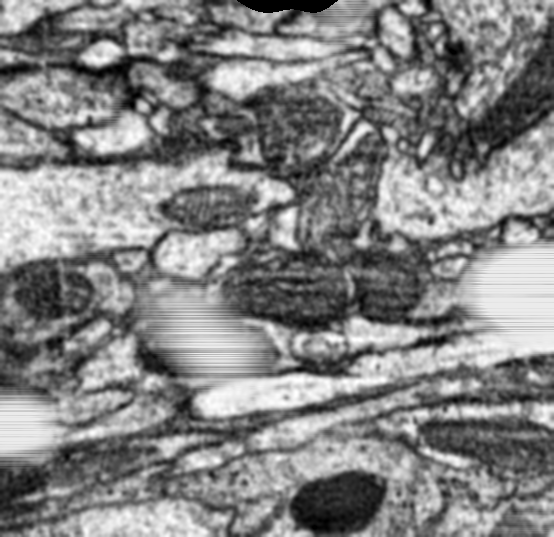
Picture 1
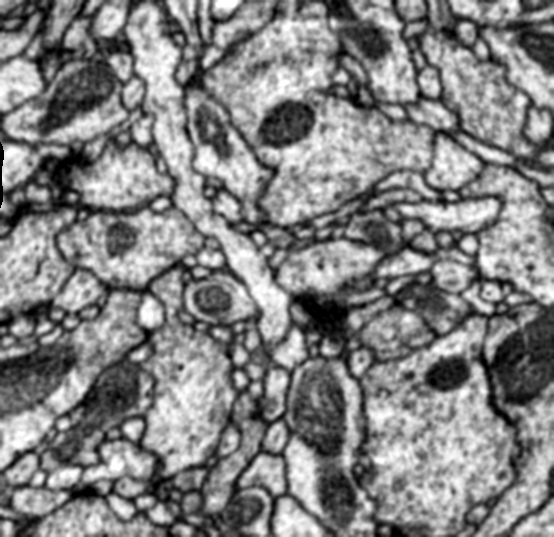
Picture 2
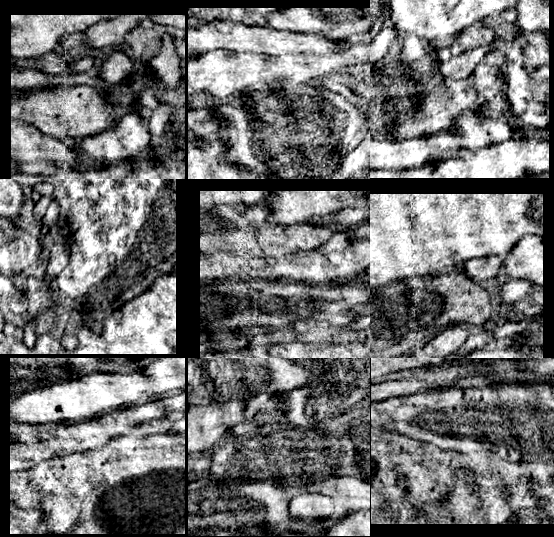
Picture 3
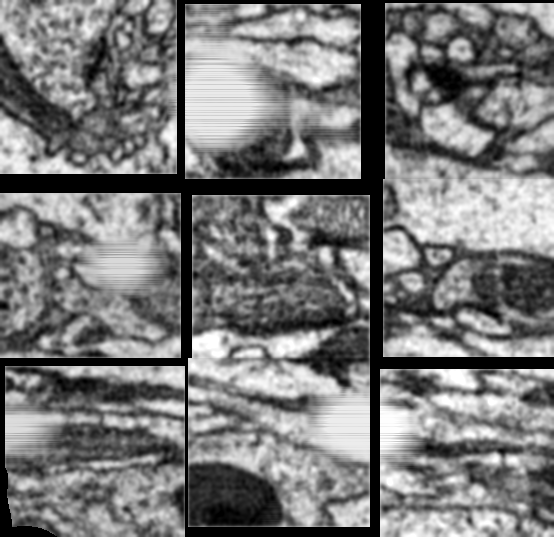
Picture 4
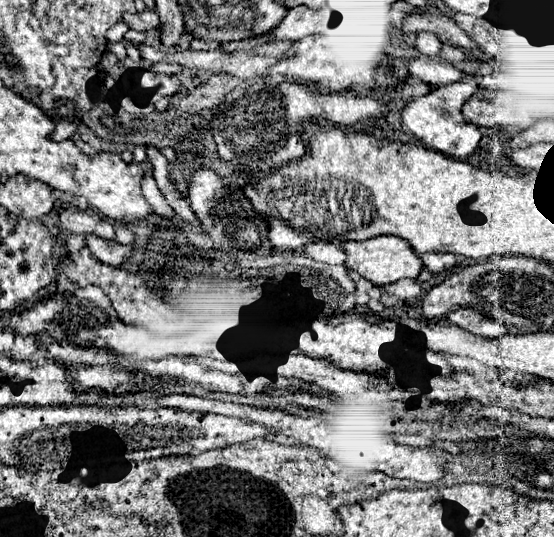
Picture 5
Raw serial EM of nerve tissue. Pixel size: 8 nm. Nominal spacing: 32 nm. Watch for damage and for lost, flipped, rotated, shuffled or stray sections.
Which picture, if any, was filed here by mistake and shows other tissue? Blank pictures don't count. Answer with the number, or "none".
2

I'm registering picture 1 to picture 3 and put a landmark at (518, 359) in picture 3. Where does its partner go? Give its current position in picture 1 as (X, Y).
(498, 376)

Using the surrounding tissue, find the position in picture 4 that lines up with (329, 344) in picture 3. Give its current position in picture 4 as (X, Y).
(448, 509)

